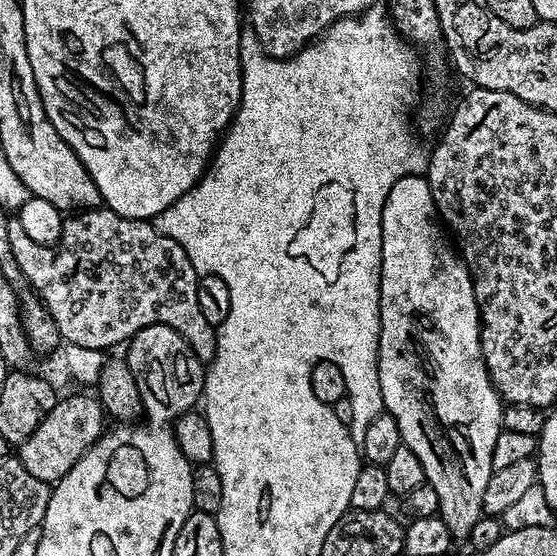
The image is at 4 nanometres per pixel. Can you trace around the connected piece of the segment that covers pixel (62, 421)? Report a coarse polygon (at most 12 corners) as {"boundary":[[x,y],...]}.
{"boundary":[[95,394],[57,398],[18,458],[55,485],[99,441]]}

